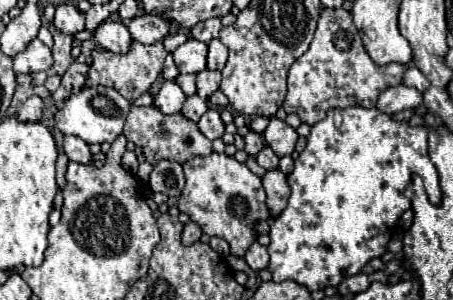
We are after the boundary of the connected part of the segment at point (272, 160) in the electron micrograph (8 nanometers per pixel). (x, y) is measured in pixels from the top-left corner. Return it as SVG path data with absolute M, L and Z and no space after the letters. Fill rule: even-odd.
M264 146L264 148L258 152L256 160L258 160L258 164L260 164L264 170L274 170L274 168L278 168L278 162L280 162L280 158L274 154L274 150L272 150L270 146Z

